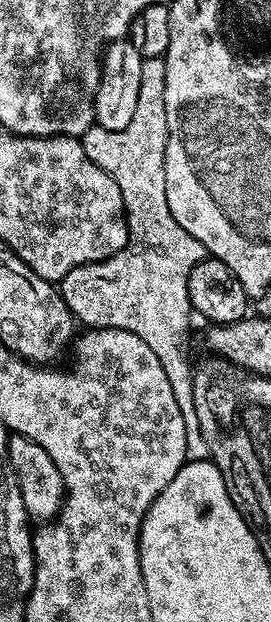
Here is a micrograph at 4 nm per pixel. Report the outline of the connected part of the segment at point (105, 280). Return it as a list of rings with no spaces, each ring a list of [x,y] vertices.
[[[145,57],[141,63],[141,83],[137,94],[137,107],[134,108],[133,119],[121,131],[103,130],[94,124],[82,135],[85,155],[101,167],[121,187],[123,210],[127,213],[127,242],[121,251],[103,261],[85,263],[81,267],[73,267],[69,275],[65,275],[57,283],[59,294],[65,299],[76,320],[87,329],[124,329],[135,333],[148,343],[154,354],[161,360],[173,395],[177,398],[177,407],[181,407],[181,415],[185,415],[185,431],[187,432],[187,455],[191,459],[203,459],[208,456],[207,444],[201,435],[201,427],[197,423],[197,407],[193,407],[194,373],[191,362],[186,358],[187,327],[193,310],[189,303],[189,271],[198,261],[202,261],[205,250],[177,219],[173,219],[173,211],[169,211],[169,199],[165,199],[165,143],[167,142],[167,120],[165,119],[165,67],[163,57]]]

